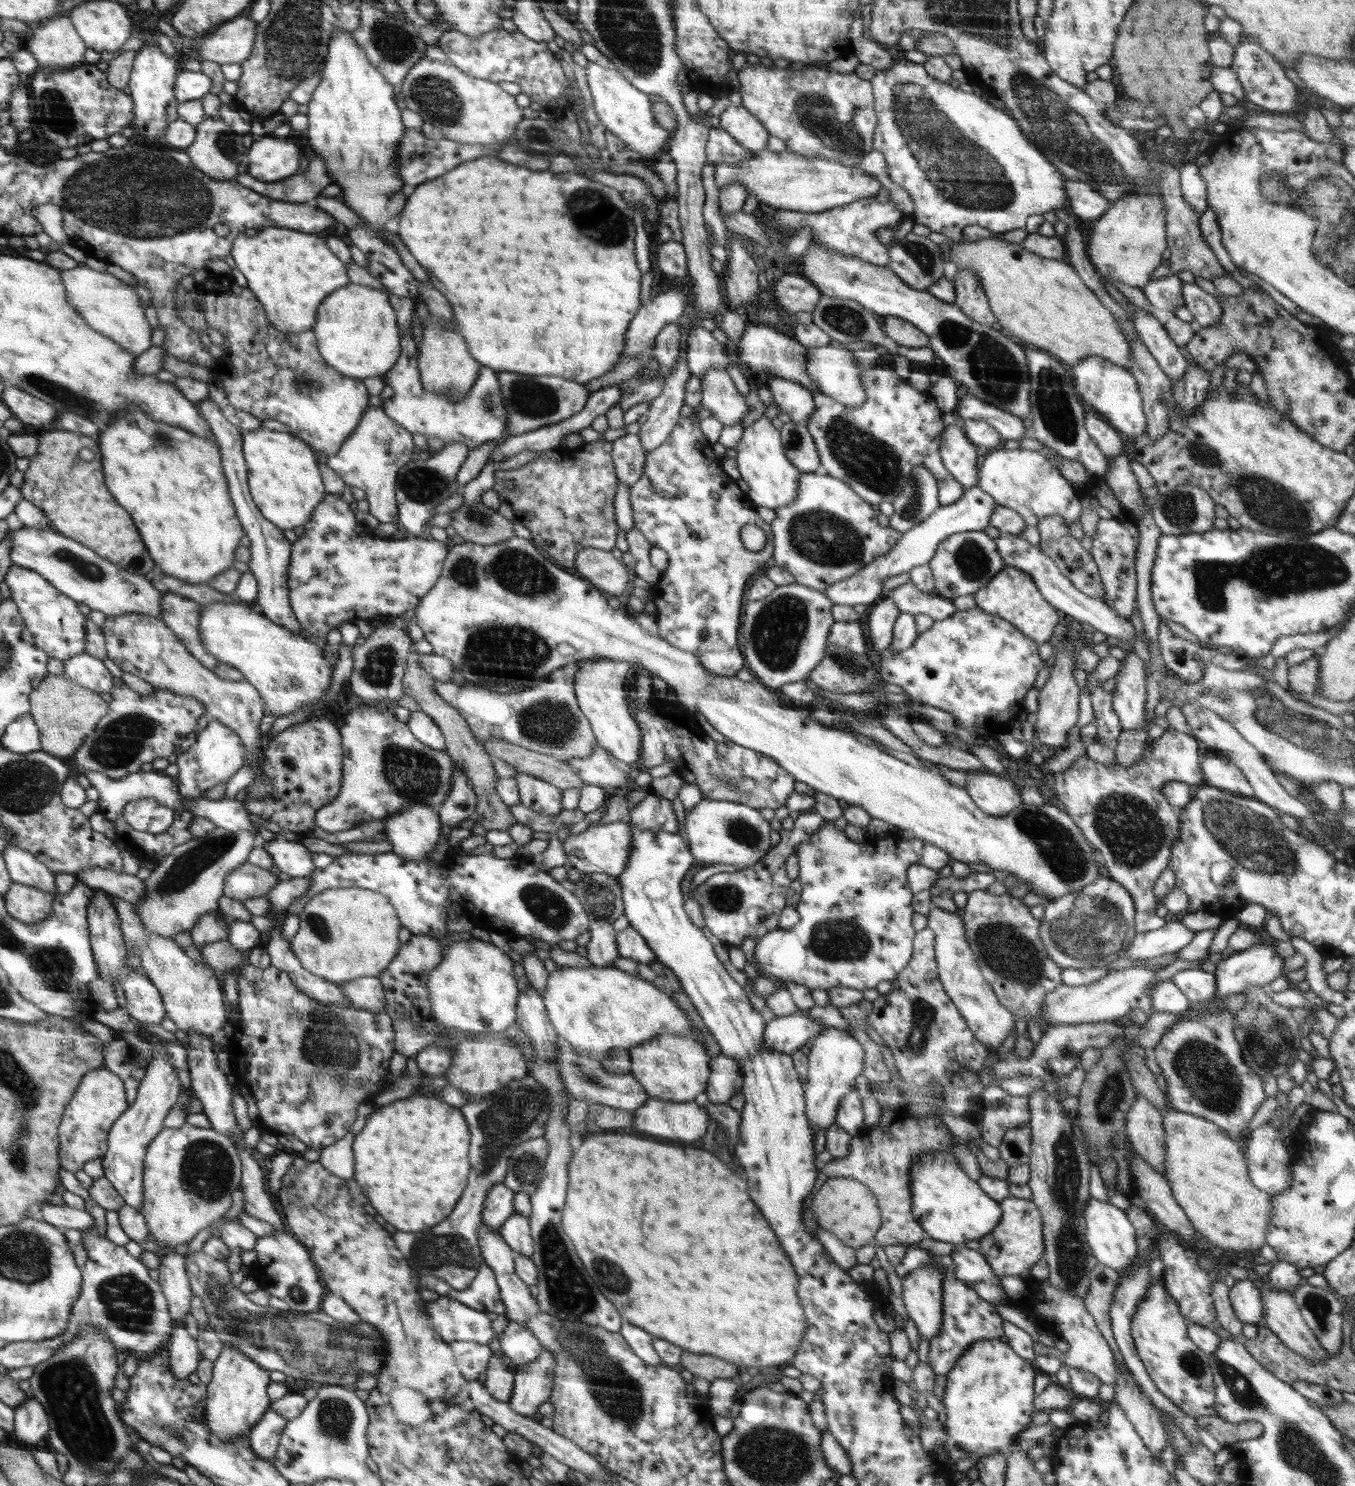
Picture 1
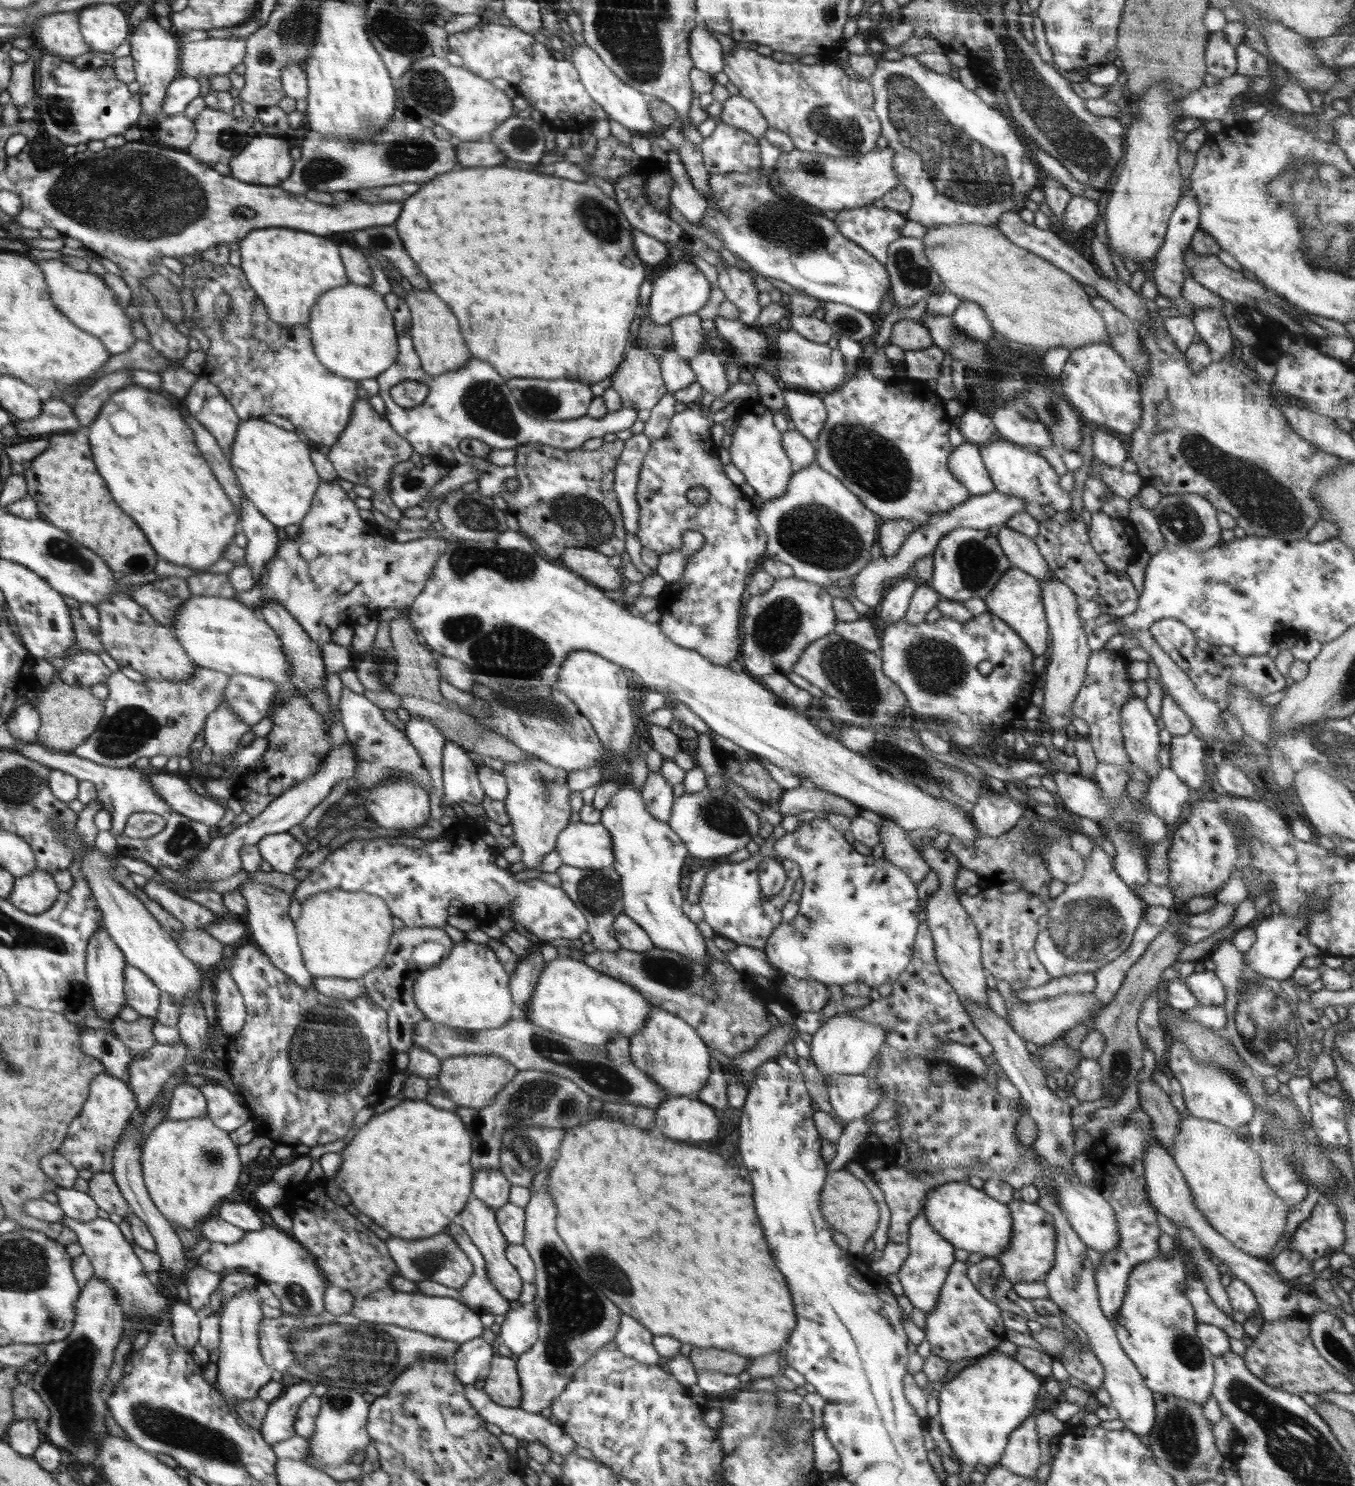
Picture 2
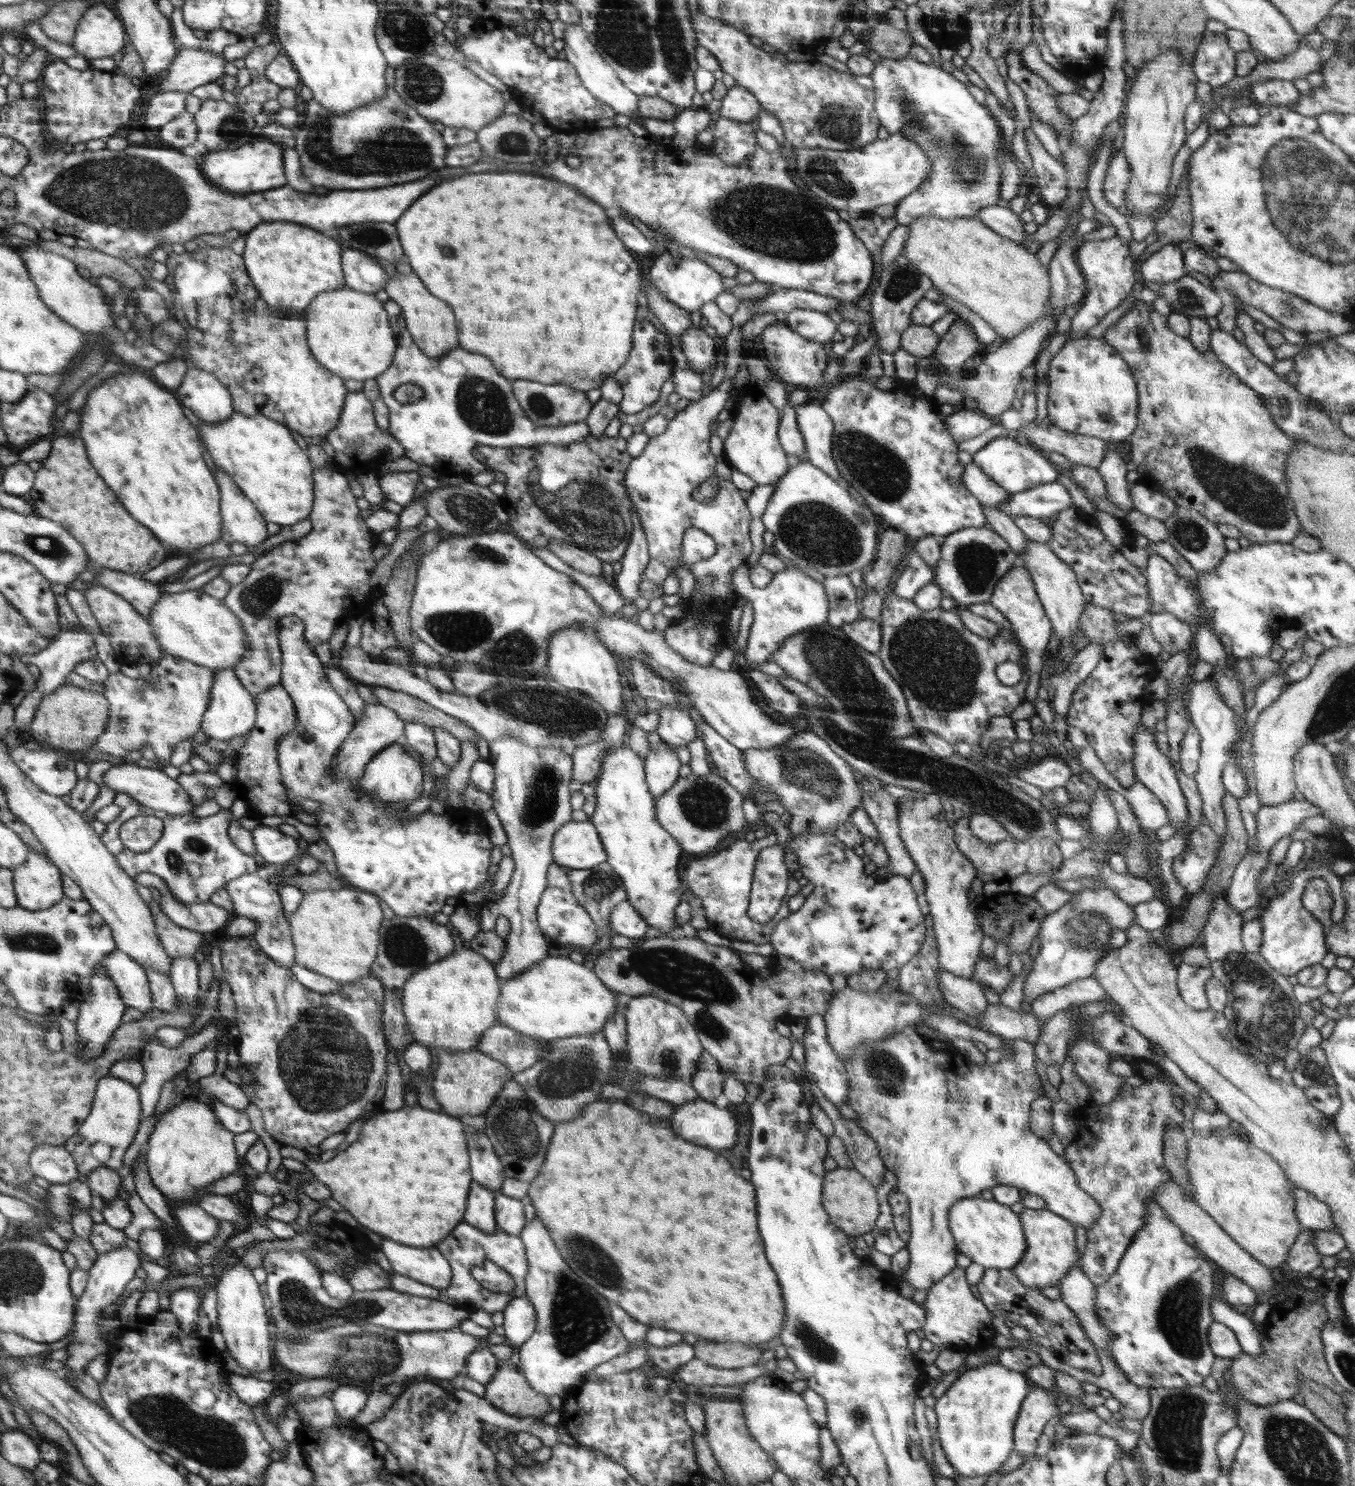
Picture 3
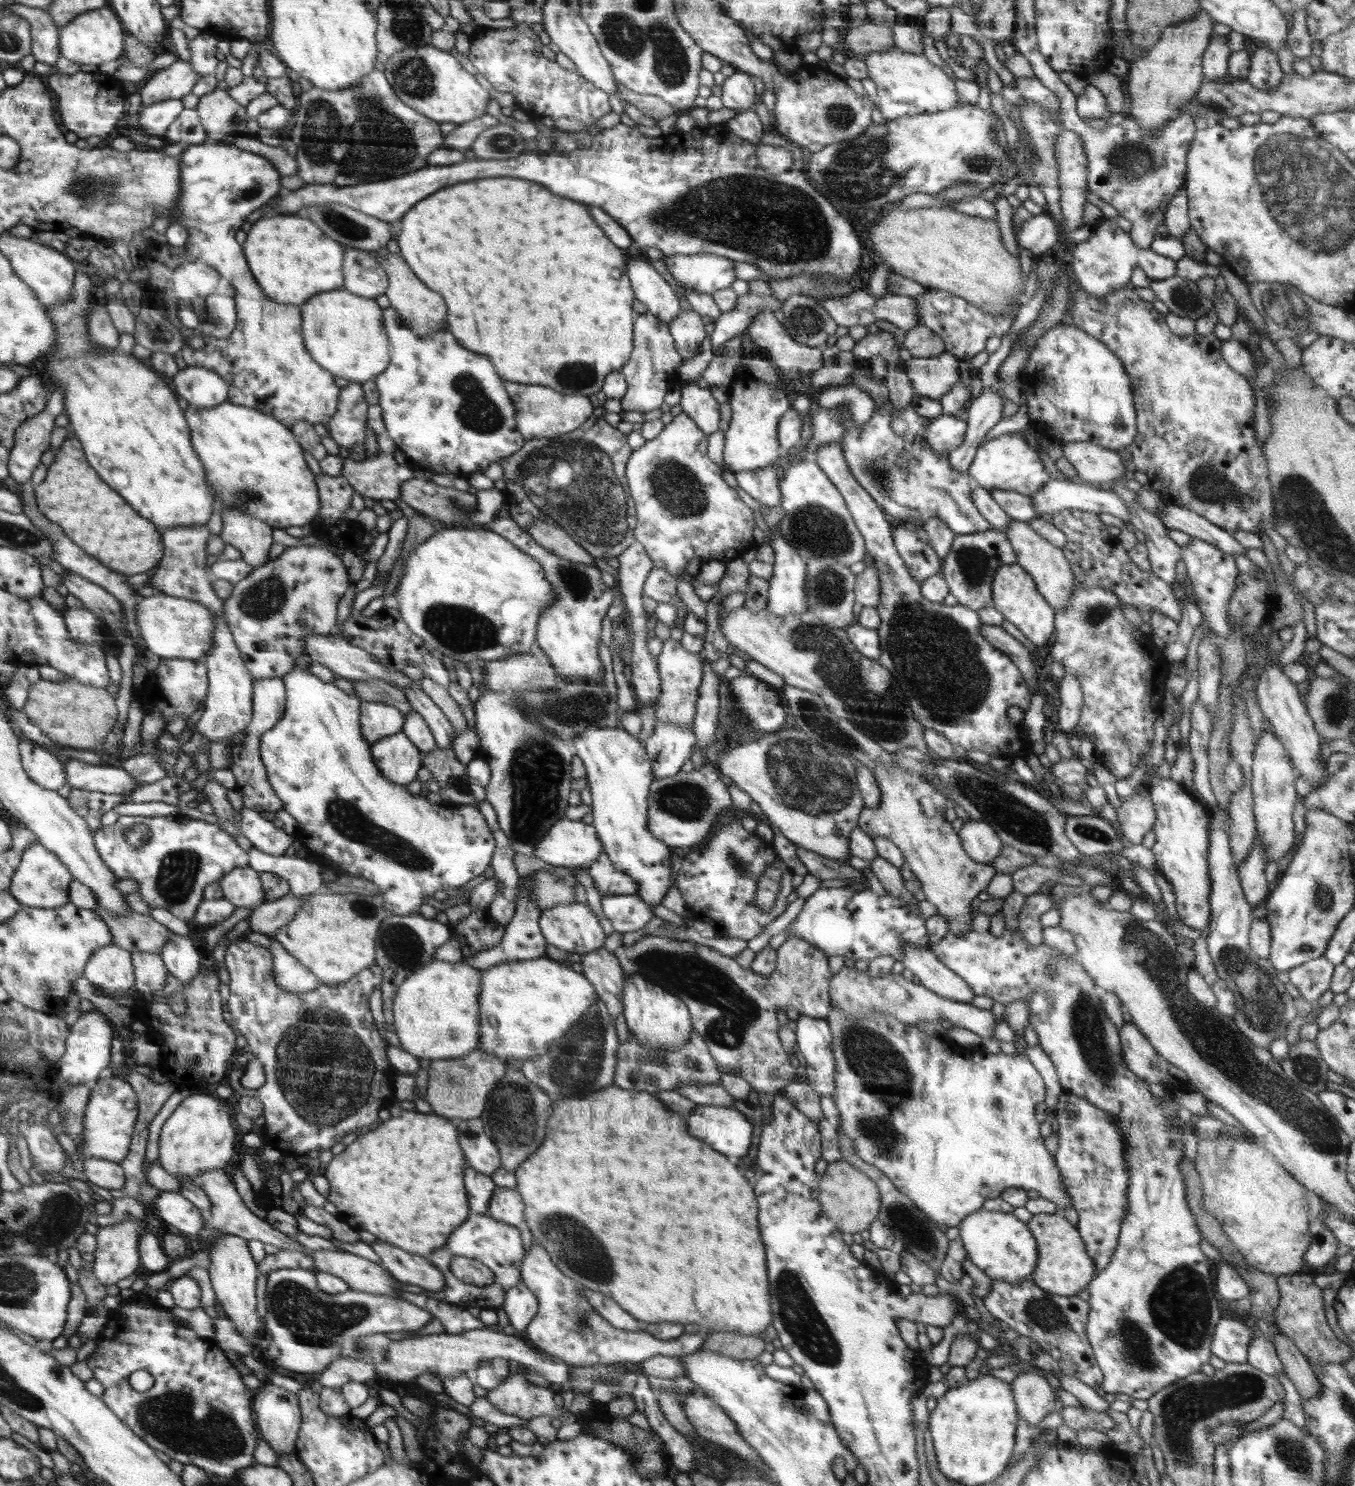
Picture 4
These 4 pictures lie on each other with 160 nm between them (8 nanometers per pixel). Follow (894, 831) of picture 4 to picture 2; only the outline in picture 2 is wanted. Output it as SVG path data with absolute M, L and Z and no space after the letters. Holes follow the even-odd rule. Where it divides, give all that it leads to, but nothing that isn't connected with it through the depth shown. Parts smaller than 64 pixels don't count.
M926 837L923 839L920 843L920 854L928 866L937 872L940 879L939 889L928 899L925 920L935 943L938 969L960 1001L989 1005L986 994L987 980L984 976L986 971L982 967L981 940L975 924L962 905L962 894L954 888L956 873L961 864L948 848L945 851L938 851L930 843L926 843Z

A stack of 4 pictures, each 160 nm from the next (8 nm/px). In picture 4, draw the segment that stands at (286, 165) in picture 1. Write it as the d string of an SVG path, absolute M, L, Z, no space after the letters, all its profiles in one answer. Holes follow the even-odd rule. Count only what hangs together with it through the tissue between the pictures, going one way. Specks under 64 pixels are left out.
M201 143L196 145L185 146L183 153L179 155L179 164L181 170L181 194L179 194L179 204L175 206L174 218L175 222L185 226L188 231L188 240L185 244L185 252L181 255L175 255L170 252L172 246L162 241L162 247L160 254L169 253L173 260L152 260L150 262L144 262L144 266L152 266L150 270L150 277L147 280L148 286L145 288L146 301L150 302L152 306L162 311L164 316L181 332L181 335L186 340L179 350L178 354L182 355L184 362L187 366L203 366L204 368L212 369L214 372L219 373L224 380L230 385L230 393L228 394L228 400L232 404L238 404L240 406L246 406L248 408L259 409L260 412L267 413L276 420L287 425L287 427L293 428L297 420L303 420L310 424L316 424L319 428L324 428L332 416L336 414L339 404L339 395L341 388L334 382L334 374L328 372L323 365L317 362L311 353L307 351L306 342L303 337L303 315L300 312L300 308L292 304L276 304L271 297L267 296L267 293L262 292L262 288L258 286L258 282L254 280L255 276L250 274L251 267L247 263L246 254L242 254L242 247L236 242L236 232L241 230L240 224L242 224L242 216L248 216L250 212L258 210L260 207L266 206L272 202L272 198L278 194L280 190L280 174L278 169L269 161L265 156L258 153L246 152L244 149L238 149L236 146L232 146L226 143Z

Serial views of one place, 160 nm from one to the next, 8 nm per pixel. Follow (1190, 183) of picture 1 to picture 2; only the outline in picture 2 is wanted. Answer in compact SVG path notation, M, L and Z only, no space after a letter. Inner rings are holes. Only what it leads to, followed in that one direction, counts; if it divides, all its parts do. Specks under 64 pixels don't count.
M1190 188L1181 193L1177 207L1169 218L1165 239L1158 254L1152 258L1156 262L1156 268L1153 270L1154 281L1158 290L1158 295L1177 300L1181 296L1183 284L1186 282L1184 277L1185 264L1183 261L1184 249L1191 244L1191 238L1196 229L1199 228L1200 205L1195 197L1195 192Z

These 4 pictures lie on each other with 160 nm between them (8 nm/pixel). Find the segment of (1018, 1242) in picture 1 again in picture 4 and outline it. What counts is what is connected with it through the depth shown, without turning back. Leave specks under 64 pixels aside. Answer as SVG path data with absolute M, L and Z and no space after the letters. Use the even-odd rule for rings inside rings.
M1056 1212L1033 1214L1027 1225L1038 1242L1038 1260L1031 1274L1033 1283L1060 1296L1076 1295L1083 1288L1087 1288L1098 1270L1086 1252L1077 1227L1063 1214Z

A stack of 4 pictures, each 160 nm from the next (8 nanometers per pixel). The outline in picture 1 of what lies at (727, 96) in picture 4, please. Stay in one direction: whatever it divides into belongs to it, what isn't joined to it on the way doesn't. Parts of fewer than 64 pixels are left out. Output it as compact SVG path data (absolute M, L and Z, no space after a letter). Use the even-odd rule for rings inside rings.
M732 104L714 120L715 125L726 130L734 137L736 143L748 149L752 154L760 154L767 149L768 130L747 108L736 107Z

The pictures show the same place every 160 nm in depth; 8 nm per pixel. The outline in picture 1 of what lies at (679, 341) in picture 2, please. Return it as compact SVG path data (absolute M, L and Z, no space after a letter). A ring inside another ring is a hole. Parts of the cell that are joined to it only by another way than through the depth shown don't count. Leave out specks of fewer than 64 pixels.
M695 326L689 330L687 338L687 361L692 375L697 376L700 381L708 370L728 368L728 356L724 350L724 344L712 338L708 329Z

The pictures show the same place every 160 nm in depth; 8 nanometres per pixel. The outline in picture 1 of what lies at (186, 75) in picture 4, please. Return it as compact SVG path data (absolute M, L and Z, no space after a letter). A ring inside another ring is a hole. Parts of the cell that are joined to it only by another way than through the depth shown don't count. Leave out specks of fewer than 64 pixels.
M238 16L236 20L230 20L224 24L218 32L212 36L197 40L198 58L210 60L216 64L224 65L228 63L242 63L251 55L255 45L256 26L249 16Z

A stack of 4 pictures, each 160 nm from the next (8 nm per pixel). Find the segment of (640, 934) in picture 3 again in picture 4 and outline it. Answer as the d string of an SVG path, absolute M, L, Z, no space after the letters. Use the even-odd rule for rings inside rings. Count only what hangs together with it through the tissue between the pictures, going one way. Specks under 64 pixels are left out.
M637 894L602 896L601 902L605 917L618 932L640 930L653 916L650 907Z

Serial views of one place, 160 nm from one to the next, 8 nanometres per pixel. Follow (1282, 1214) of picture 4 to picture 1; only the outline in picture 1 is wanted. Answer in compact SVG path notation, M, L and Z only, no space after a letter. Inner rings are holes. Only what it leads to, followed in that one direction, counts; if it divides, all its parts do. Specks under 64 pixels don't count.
M1170 1109L1170 1112L1166 1112L1162 1117L1165 1136L1163 1164L1165 1178L1169 1182L1173 1197L1186 1213L1189 1222L1215 1246L1217 1252L1224 1249L1233 1251L1260 1250L1265 1245L1271 1195L1263 1190L1258 1190L1248 1178L1245 1155L1237 1141L1232 1140L1225 1129L1200 1116Z

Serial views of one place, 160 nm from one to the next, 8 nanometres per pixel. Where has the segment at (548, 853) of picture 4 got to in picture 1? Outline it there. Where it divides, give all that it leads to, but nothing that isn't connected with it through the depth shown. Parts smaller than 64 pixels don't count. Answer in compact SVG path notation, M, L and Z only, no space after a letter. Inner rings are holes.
M622 821L588 827L584 832L568 835L562 844L567 861L583 873L604 873L618 877L623 874L632 851L633 834L628 824Z

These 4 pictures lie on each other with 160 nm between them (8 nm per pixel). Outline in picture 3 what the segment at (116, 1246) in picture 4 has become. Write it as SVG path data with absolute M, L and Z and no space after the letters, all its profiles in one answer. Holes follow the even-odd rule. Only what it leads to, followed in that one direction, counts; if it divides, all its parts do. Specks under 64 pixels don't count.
M124 1245L118 1247L116 1251L99 1254L96 1262L90 1267L86 1288L83 1295L79 1296L79 1303L76 1305L73 1338L66 1346L68 1358L64 1362L64 1366L67 1366L68 1370L72 1370L72 1376L74 1378L80 1376L80 1374L84 1374L84 1368L88 1366L90 1360L94 1360L100 1354L108 1354L108 1346L102 1340L102 1334L105 1332L109 1333L113 1329L108 1325L108 1322L104 1322L100 1318L102 1308L114 1304L120 1298L120 1294L124 1292L126 1284L134 1278L134 1272L138 1268L141 1268L138 1256L134 1254L134 1251Z

